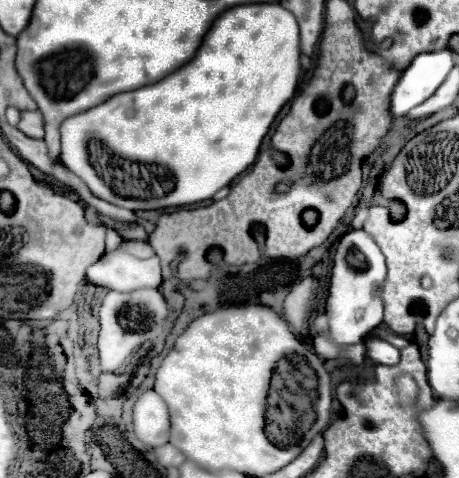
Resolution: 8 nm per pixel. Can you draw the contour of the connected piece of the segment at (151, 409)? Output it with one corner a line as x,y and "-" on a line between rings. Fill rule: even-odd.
146,390
134,404
132,430
150,448
164,446
170,438
170,420
164,400
154,390

